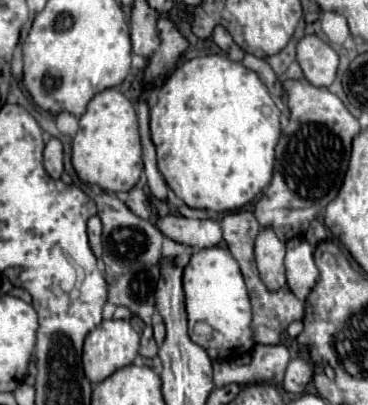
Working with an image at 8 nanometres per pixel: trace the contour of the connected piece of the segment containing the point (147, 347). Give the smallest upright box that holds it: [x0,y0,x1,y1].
[139,327,157,357]

